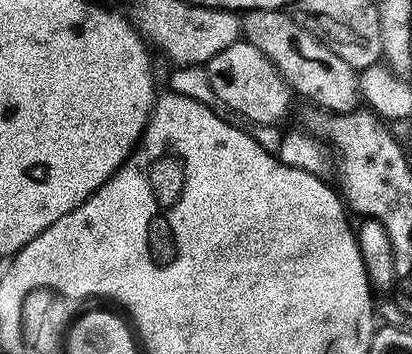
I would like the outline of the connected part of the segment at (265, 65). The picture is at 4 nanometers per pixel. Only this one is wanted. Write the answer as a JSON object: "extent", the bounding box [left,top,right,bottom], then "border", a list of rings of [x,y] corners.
{"extent":[206,40,294,122],"border":[[[243,40],[230,44],[206,63],[210,88],[218,96],[221,107],[233,110],[252,122],[276,122],[288,114],[294,91],[288,81],[274,68],[274,64],[254,44]]]}

